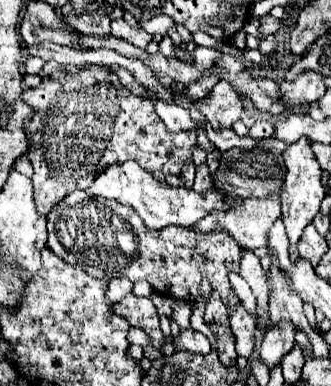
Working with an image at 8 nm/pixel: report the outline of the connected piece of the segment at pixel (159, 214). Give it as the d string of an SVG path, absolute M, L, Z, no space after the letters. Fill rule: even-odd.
M126 161L126 163L110 165L110 167L108 167L104 173L100 173L100 175L96 177L96 181L88 187L88 193L90 193L90 195L108 197L108 199L116 199L116 201L120 201L120 203L124 203L124 205L134 207L134 211L140 215L140 219L144 221L144 225L146 225L148 229L152 229L152 231L162 229L162 227L166 227L166 225L192 227L198 219L202 219L204 215L208 215L210 209L222 209L222 211L224 211L228 205L232 205L232 203L228 203L228 201L218 199L216 193L214 193L214 189L208 191L206 195L198 195L198 193L188 191L188 189L184 189L184 187L170 187L170 185L166 185L166 183L160 183L160 181L156 181L146 169L142 169L136 161Z

